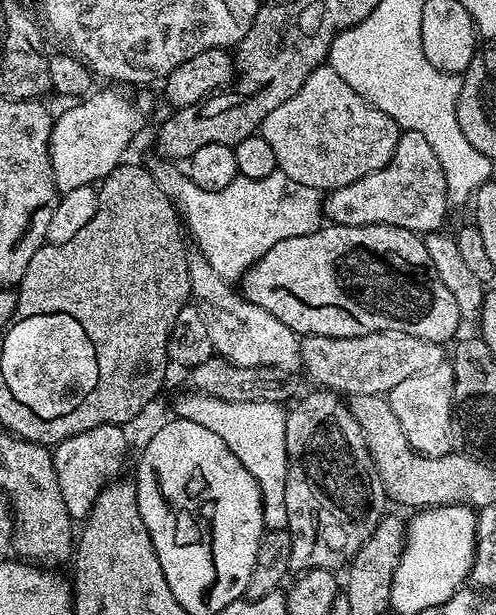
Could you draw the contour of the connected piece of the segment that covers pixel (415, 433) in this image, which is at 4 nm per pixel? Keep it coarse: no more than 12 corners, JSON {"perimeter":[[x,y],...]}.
{"perimeter":[[450,364],[391,389],[415,452],[452,452],[457,402]]}

